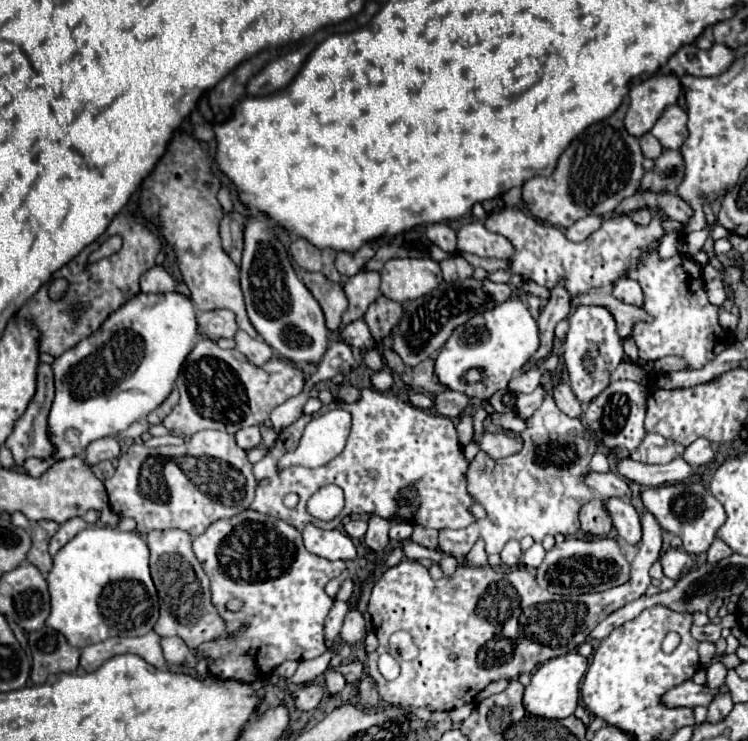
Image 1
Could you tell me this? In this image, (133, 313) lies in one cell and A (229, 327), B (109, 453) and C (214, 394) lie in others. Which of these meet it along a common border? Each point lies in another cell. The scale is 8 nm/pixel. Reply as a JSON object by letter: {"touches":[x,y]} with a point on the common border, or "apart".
{"A":{"touches":[197,321]},"B":{"touches":[93,441]},"C":{"touches":[185,359]}}

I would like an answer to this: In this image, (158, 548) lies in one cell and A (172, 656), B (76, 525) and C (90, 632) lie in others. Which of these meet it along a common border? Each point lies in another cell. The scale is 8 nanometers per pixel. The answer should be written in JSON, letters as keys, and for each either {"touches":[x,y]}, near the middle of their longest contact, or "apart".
{"A":{"touches":[182,639]},"B":"apart","C":{"touches":[153,582]}}

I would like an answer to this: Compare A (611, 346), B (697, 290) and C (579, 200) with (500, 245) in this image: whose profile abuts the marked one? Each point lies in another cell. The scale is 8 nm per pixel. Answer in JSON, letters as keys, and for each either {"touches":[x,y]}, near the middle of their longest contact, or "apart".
{"A":"apart","B":{"touches":[502,235]},"C":"apart"}

